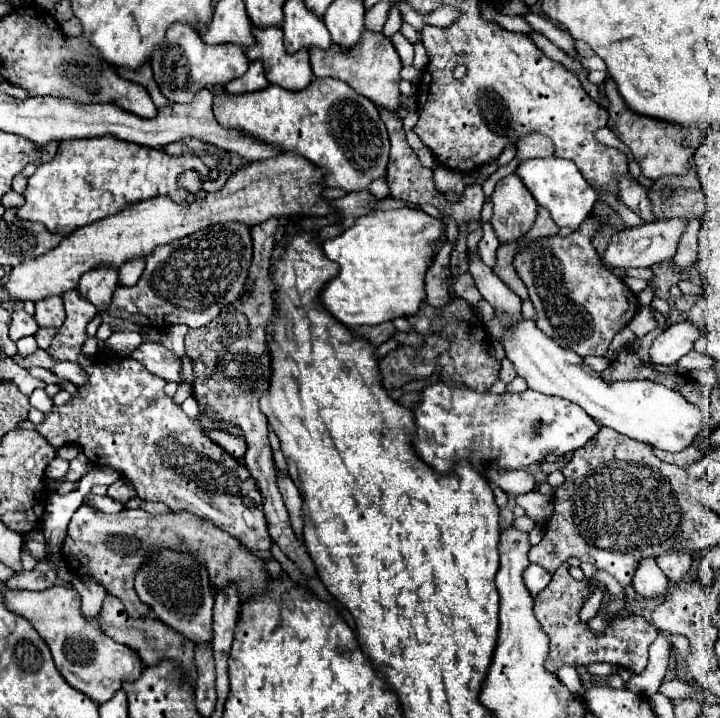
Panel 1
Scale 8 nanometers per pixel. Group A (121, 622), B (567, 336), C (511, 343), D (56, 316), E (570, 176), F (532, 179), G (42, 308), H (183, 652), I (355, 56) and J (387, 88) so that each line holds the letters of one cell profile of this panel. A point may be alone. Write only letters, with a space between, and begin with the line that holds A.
A H
B
C
D G
E F
I J

